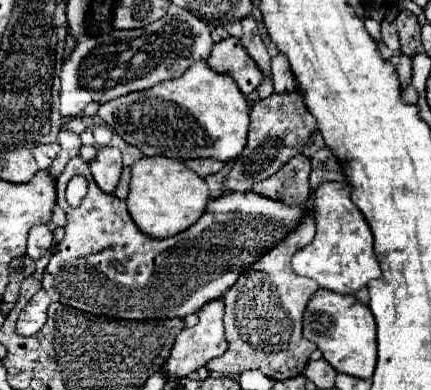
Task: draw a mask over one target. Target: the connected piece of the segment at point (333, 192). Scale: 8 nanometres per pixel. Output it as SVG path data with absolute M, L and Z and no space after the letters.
M325 182L311 196L313 218L317 226L317 234L313 242L299 250L291 264L295 274L313 278L319 288L337 292L337 294L355 294L369 280L381 276L379 262L373 254L373 236L365 216L351 202L351 184L349 182Z

